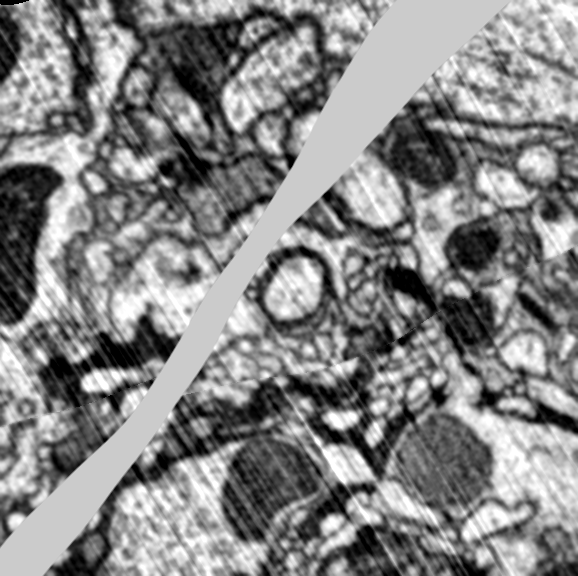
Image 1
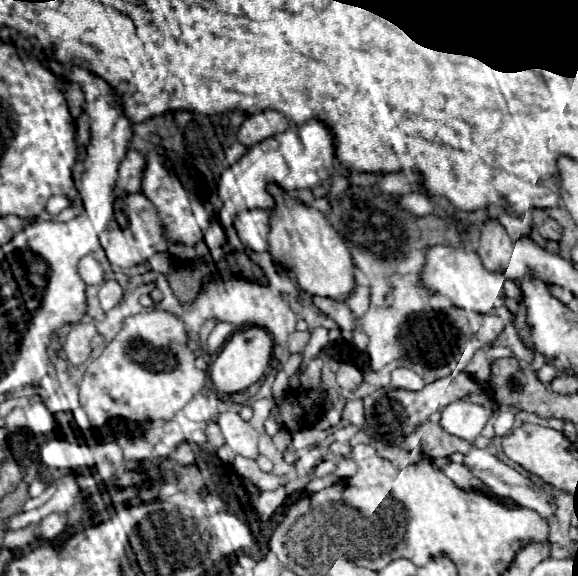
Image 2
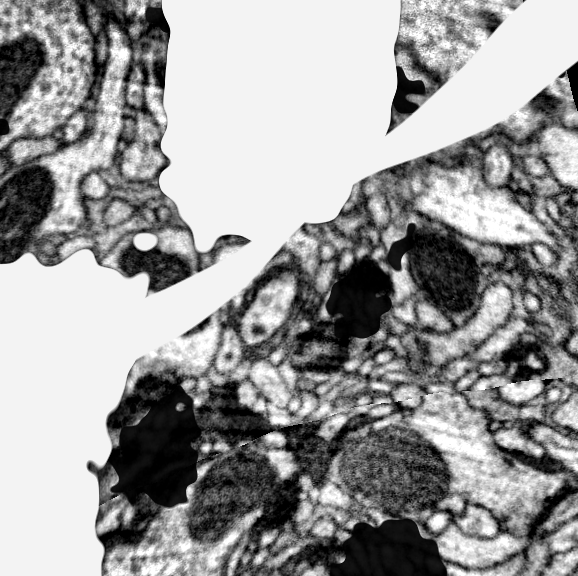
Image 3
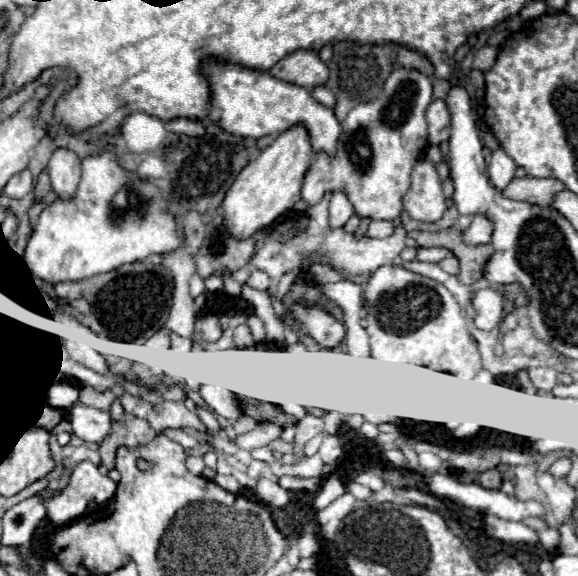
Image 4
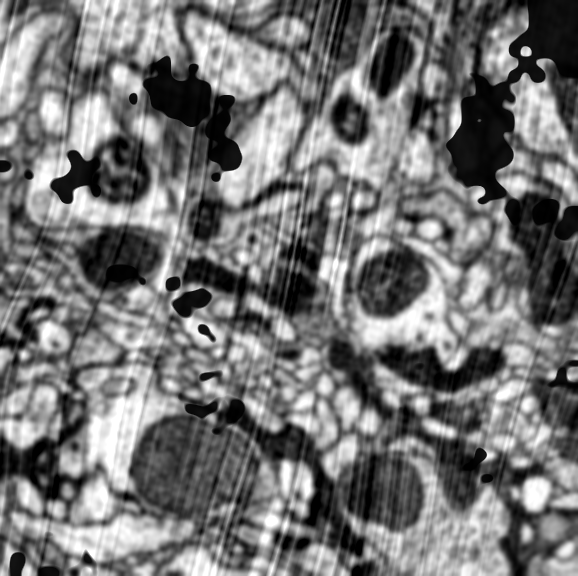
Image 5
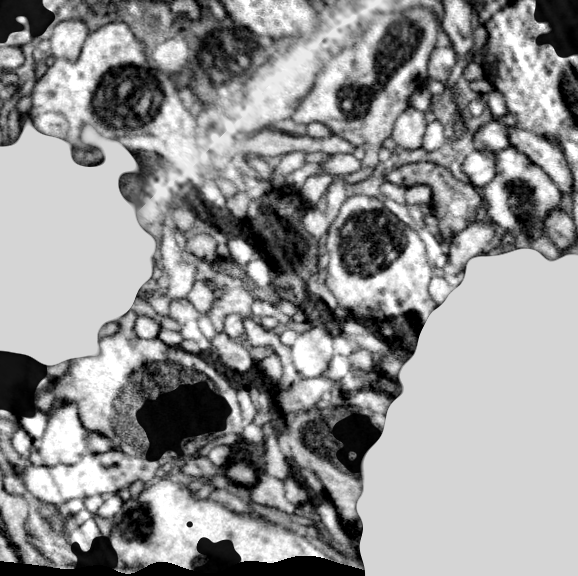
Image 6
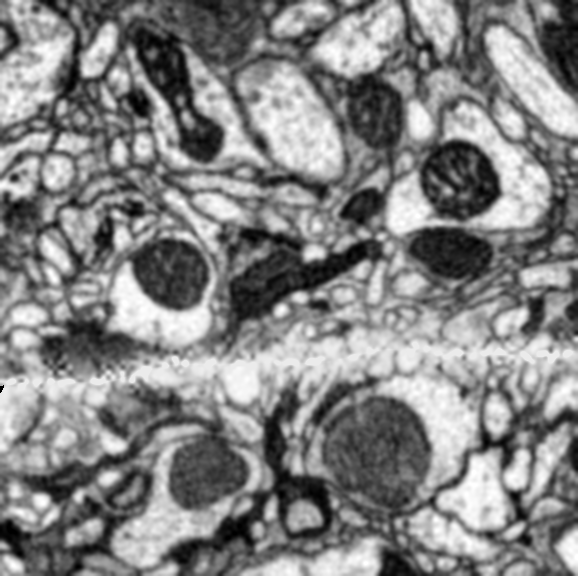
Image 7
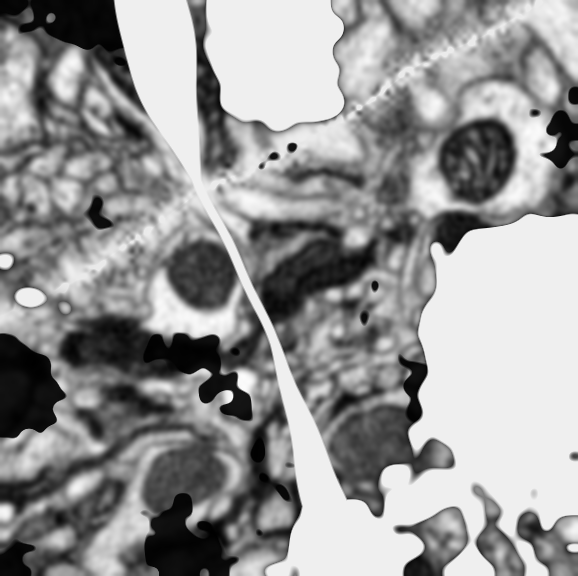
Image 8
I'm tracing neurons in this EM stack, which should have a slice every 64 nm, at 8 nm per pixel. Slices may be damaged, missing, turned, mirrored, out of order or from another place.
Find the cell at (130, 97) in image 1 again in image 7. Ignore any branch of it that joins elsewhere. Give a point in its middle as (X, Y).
(118, 79)

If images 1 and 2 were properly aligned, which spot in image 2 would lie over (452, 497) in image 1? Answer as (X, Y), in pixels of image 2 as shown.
(362, 551)

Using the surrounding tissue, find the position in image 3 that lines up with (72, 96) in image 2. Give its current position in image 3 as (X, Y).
(92, 22)

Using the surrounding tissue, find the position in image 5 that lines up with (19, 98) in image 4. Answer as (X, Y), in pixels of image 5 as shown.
(8, 41)

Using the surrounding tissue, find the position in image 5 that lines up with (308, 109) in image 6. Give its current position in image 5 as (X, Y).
(308, 150)

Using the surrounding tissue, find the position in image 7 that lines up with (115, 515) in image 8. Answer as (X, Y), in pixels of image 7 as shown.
(147, 507)

